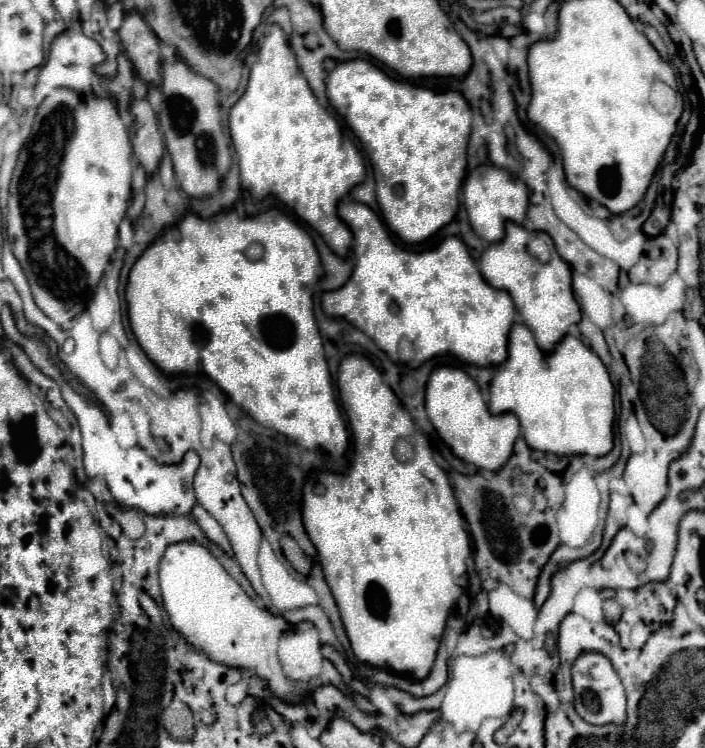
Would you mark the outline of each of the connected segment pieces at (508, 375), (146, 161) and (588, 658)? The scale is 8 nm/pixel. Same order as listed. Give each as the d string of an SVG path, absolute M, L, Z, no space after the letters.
M515 324L511 328L507 350L509 350L507 362L495 368L495 376L491 380L491 400L489 400L491 414L513 412L521 422L527 446L537 452L551 452L557 456L573 456L573 454L605 456L613 450L615 388L611 384L607 368L593 350L589 350L579 338L565 336L553 352L545 354L535 344L533 334L529 332L529 328L525 328L525 324Z
M133 100L131 114L135 116L133 122L135 138L131 138L133 154L141 168L147 172L147 176L153 176L165 154L163 136L157 126L157 116L147 100Z
M581 654L573 664L573 688L575 688L575 710L589 724L625 724L625 690L613 670L611 662L603 654Z

